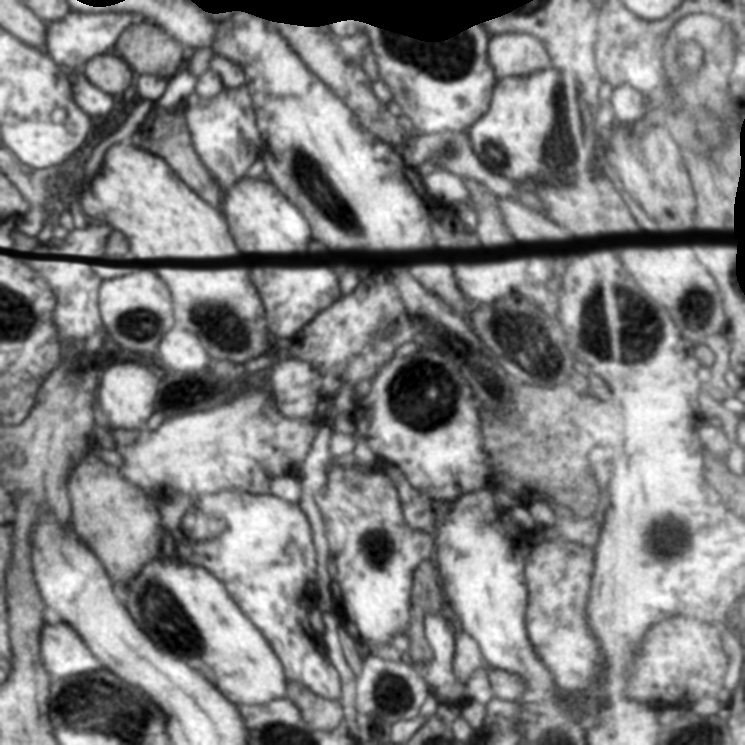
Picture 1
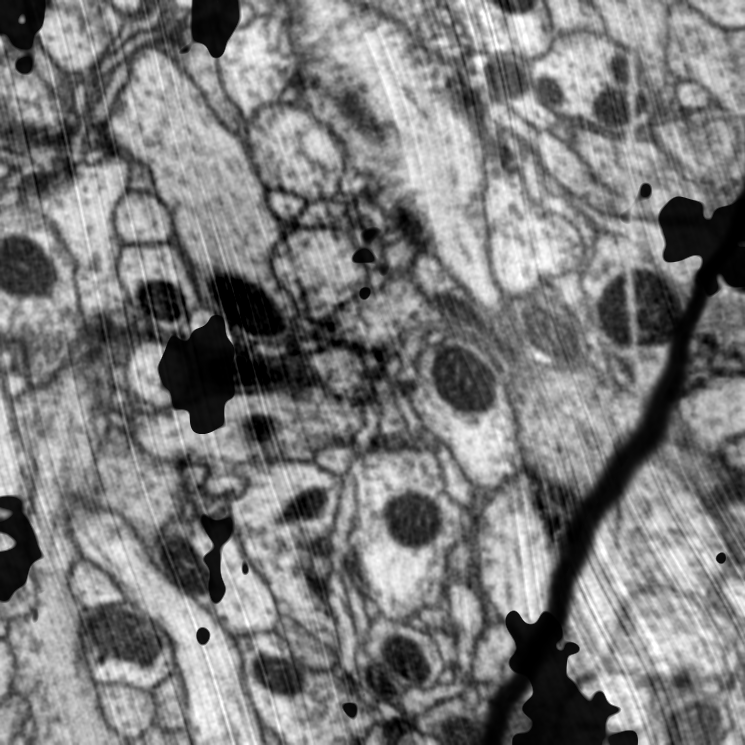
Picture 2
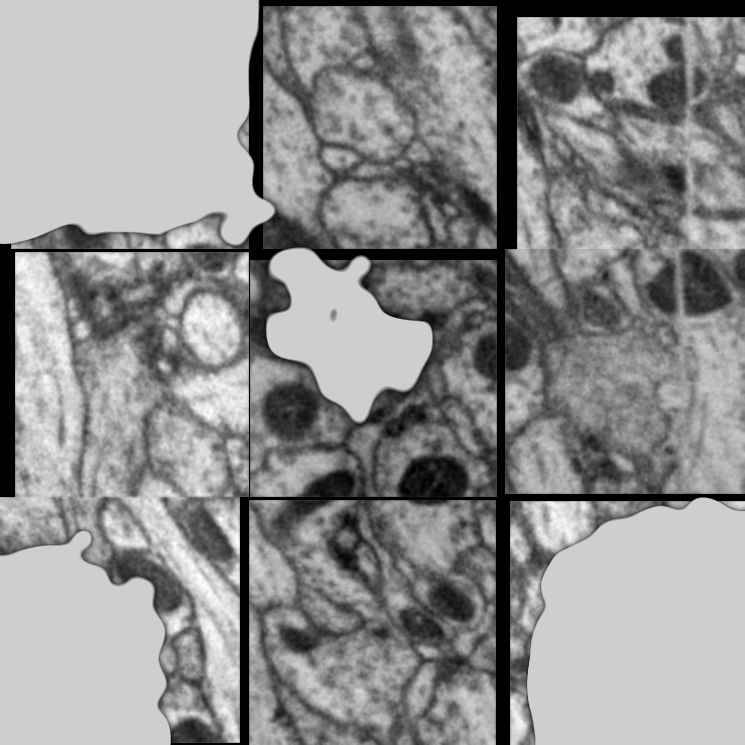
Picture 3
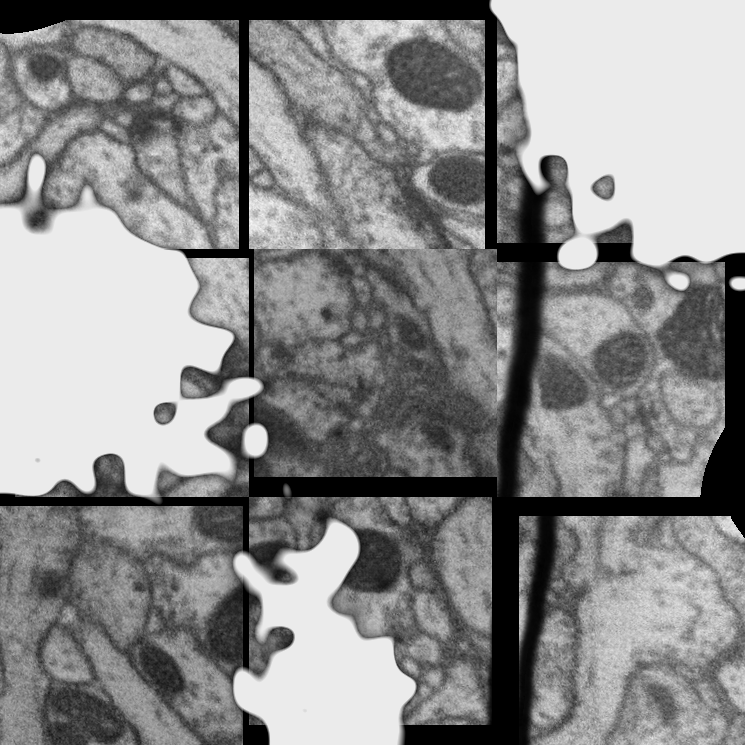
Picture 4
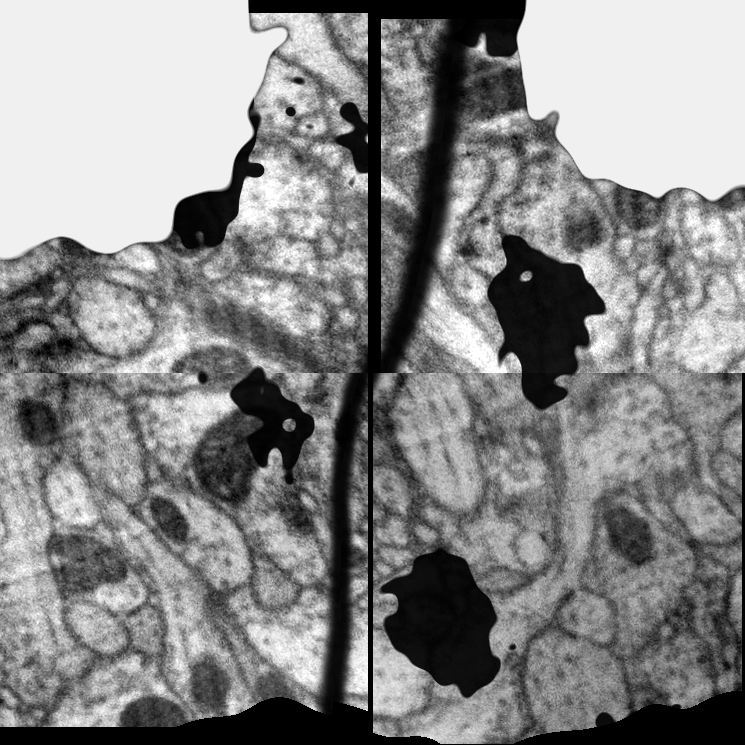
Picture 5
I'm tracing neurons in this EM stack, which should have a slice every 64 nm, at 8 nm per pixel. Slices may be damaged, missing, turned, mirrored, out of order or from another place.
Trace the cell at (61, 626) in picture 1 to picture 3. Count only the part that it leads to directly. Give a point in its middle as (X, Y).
(123, 531)

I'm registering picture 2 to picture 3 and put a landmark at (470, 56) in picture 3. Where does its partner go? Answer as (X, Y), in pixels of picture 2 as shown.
(414, 63)

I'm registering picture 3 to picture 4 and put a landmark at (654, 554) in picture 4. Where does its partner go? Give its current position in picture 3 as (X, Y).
(744, 436)

